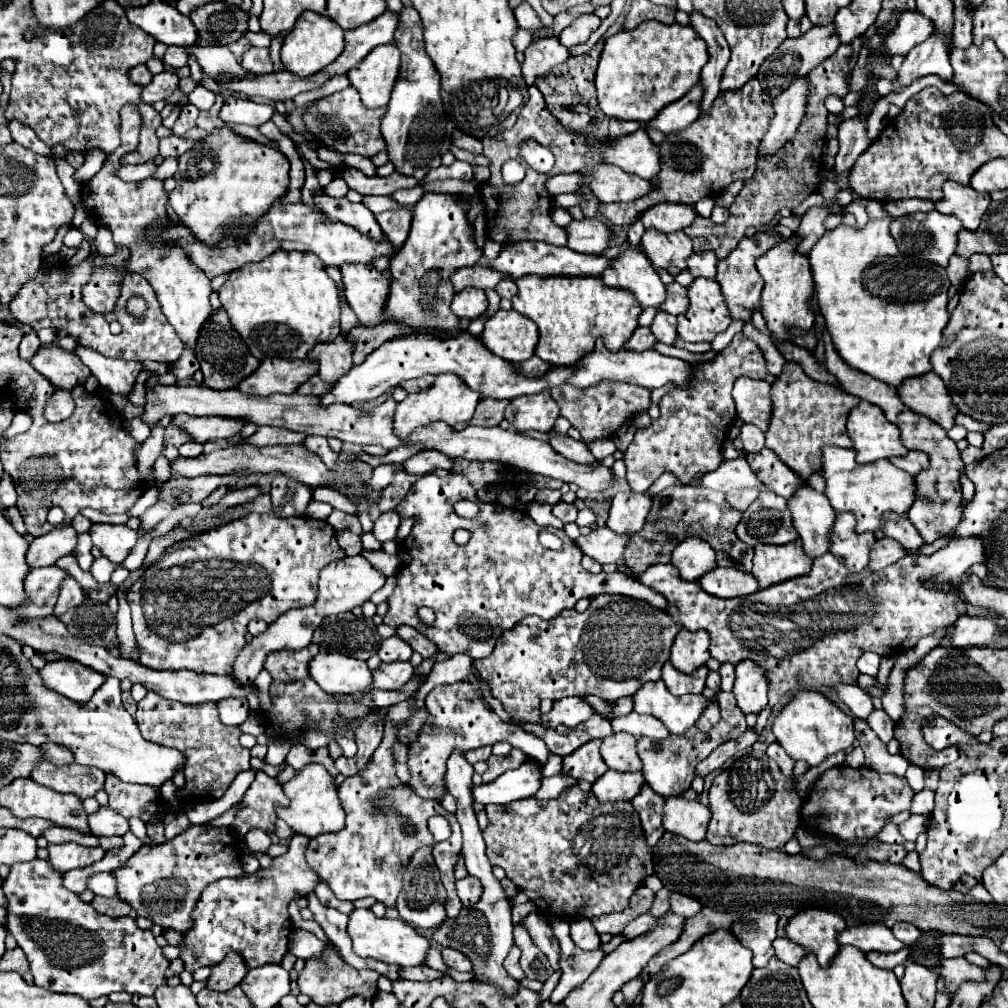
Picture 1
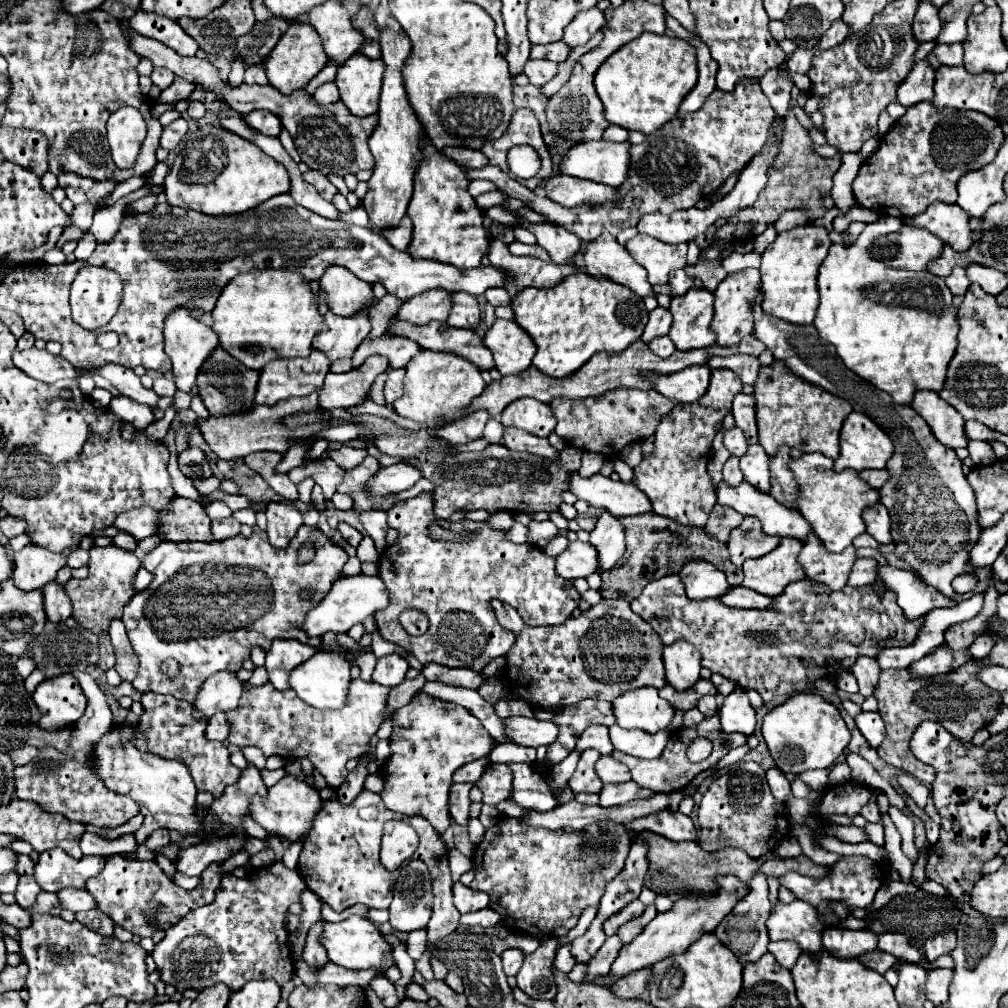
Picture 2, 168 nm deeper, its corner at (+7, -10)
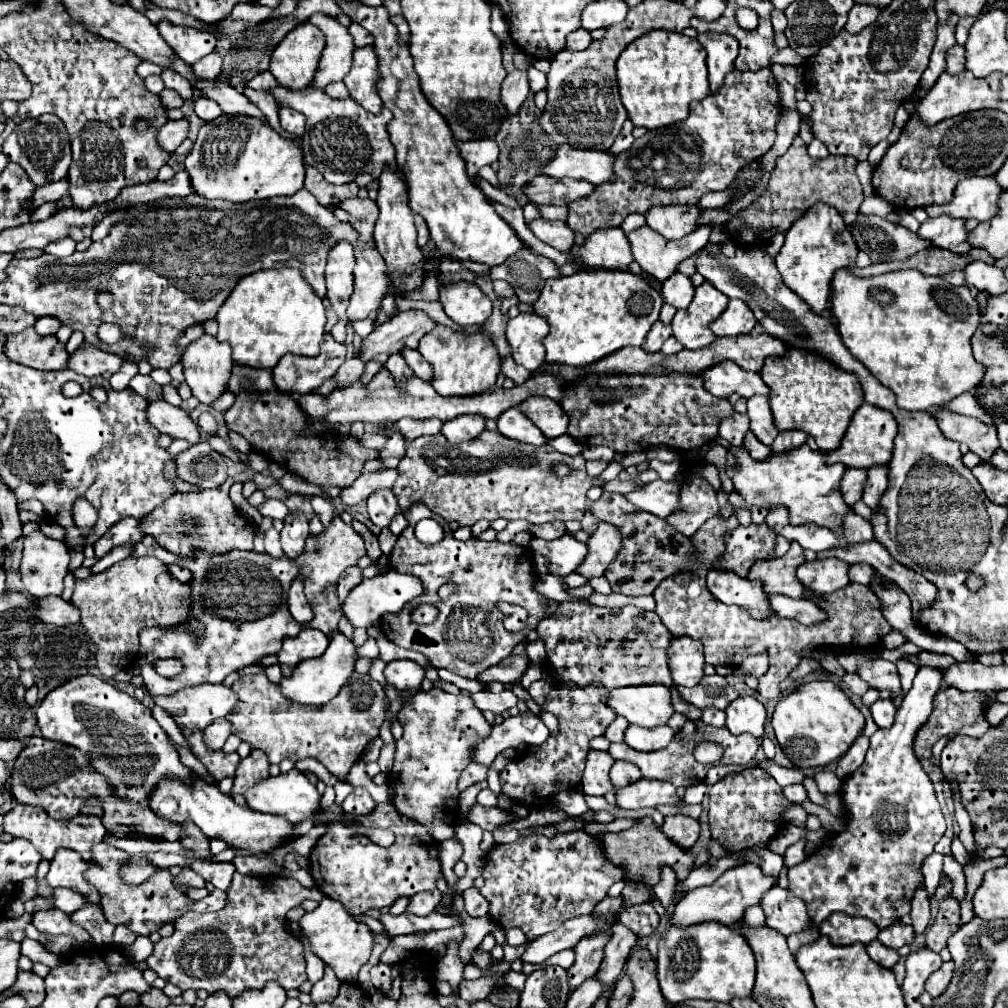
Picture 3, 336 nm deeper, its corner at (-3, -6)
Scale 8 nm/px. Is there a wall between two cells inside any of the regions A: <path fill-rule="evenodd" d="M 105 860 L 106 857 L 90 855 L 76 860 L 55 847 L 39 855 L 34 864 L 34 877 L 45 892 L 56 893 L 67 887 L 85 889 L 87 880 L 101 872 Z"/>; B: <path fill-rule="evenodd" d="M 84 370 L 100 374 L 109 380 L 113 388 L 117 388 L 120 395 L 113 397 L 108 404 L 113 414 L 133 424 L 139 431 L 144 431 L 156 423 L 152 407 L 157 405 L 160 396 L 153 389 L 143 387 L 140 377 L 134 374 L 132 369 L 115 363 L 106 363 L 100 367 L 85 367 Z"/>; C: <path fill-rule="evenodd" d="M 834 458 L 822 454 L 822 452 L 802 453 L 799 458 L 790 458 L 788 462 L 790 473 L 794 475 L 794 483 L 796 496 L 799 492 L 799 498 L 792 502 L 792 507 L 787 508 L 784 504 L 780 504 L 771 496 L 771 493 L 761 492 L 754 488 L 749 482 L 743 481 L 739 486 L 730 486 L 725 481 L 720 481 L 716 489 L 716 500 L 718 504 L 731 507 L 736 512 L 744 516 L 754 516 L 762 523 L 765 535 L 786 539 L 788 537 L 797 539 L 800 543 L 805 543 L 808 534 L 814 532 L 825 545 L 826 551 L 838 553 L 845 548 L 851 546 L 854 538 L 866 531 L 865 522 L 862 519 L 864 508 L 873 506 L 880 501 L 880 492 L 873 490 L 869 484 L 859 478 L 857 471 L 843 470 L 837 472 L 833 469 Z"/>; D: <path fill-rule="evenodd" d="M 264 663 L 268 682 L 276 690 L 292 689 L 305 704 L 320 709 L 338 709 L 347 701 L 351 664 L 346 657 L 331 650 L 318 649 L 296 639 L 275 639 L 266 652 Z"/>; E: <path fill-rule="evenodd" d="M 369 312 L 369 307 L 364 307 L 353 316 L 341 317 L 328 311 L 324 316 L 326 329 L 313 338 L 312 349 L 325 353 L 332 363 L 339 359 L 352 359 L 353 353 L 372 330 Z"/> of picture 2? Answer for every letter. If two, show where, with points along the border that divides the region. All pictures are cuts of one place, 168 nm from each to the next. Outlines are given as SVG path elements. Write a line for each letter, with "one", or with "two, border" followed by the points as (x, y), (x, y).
A: one
B: two, border (120, 395), (122, 394), (130, 399), (146, 403), (151, 407)
C: two, border (792, 506), (808, 522), (813, 531)
D: two, border (318, 649), (289, 674), (288, 686), (290, 688)
E: one

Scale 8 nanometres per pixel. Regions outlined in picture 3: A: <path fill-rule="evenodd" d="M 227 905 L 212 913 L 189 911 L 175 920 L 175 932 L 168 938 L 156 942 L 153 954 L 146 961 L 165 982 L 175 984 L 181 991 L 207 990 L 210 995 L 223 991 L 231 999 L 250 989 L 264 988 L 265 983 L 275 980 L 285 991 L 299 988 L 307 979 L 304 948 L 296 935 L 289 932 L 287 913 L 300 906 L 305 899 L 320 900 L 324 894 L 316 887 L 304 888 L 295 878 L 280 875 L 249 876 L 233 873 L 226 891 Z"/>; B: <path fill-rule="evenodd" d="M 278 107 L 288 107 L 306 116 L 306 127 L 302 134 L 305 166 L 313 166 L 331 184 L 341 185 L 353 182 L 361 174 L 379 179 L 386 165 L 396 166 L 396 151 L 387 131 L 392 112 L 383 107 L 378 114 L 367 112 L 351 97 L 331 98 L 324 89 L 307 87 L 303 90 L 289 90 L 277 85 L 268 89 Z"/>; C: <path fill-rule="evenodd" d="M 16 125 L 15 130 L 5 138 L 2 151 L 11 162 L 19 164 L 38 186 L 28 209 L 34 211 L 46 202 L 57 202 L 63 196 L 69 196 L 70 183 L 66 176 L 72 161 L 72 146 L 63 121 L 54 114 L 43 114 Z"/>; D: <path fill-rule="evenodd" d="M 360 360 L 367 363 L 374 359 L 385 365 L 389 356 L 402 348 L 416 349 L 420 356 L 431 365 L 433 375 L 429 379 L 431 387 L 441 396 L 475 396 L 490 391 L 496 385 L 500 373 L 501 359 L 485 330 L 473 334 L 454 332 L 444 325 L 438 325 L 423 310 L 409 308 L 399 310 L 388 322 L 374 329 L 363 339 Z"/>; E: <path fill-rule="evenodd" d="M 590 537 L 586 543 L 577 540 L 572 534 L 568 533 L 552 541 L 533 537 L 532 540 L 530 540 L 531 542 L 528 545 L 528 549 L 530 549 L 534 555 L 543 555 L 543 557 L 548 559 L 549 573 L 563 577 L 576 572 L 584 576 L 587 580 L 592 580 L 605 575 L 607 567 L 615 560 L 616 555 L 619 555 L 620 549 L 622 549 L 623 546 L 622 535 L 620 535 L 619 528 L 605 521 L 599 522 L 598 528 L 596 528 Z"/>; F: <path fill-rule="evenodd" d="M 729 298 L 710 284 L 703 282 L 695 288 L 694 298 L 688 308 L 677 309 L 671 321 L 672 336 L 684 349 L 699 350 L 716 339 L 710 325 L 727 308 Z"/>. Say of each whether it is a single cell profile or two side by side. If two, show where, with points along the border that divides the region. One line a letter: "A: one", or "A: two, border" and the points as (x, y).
A: one
B: one
C: two, border (66, 177), (52, 182), (38, 187)
D: two, border (437, 325), (418, 342), (416, 348)
E: two, border (586, 543), (587, 553), (576, 571)
F: one

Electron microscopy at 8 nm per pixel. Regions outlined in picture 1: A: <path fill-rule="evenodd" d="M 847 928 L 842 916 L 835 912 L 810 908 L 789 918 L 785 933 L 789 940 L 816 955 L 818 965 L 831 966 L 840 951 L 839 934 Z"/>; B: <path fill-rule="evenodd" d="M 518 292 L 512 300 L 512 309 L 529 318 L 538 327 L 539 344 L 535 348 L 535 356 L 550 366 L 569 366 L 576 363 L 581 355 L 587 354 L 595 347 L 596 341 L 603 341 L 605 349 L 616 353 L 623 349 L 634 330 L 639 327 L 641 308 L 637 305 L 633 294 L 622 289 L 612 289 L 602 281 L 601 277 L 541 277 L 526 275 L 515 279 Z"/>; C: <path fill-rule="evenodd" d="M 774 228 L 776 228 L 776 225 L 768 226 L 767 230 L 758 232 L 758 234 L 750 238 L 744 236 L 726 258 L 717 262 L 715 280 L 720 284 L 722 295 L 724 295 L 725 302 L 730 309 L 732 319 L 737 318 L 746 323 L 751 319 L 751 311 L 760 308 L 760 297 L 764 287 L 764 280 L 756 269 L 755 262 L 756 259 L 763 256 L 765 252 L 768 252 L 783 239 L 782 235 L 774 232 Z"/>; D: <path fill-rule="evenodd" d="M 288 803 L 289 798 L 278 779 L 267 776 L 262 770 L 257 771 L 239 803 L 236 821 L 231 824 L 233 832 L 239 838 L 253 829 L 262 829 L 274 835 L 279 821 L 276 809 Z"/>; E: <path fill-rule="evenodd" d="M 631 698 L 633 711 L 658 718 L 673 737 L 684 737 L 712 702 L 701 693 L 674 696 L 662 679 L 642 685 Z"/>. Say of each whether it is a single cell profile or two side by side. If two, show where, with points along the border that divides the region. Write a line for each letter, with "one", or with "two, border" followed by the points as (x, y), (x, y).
A: one
B: one
C: one
D: one
E: one

